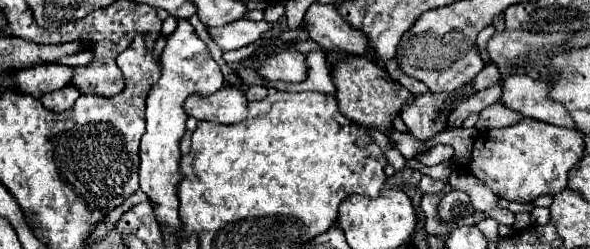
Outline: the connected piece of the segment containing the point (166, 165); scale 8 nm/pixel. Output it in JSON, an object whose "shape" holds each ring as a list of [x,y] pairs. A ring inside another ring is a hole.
{"shape":[[[180,19],[178,27],[172,35],[166,37],[166,47],[160,57],[160,79],[150,87],[150,95],[146,99],[146,133],[142,135],[140,143],[140,189],[150,197],[154,215],[164,231],[176,233],[180,227],[178,217],[178,197],[176,197],[176,183],[182,179],[180,175],[180,137],[186,131],[186,113],[184,101],[192,93],[210,95],[224,85],[224,75],[218,63],[212,59],[206,43],[198,37],[190,21]]]}

